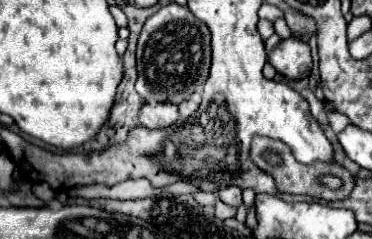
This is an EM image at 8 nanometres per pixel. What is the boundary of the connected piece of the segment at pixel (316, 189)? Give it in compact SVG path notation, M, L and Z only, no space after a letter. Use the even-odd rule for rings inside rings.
M256 137L254 141L252 141L252 149L250 149L250 157L252 157L252 161L262 169L262 171L268 171L272 177L274 177L274 181L276 181L276 187L278 187L278 191L280 193L302 193L302 195L310 195L310 197L316 197L316 199L324 199L324 201L338 201L338 199L344 199L350 191L352 191L352 187L354 187L354 177L350 175L350 171L346 171L342 165L324 165L324 163L312 163L312 165L300 165L296 159L294 159L294 155L292 155L292 151L284 145L284 143L280 143L280 141L274 141L274 139L262 139L262 137ZM264 151L276 151L278 155L280 155L280 163L278 165L272 165L272 163L268 163L262 155L264 155ZM320 175L334 175L334 177L338 177L338 179L342 179L342 187L340 189L330 189L330 187L326 187L324 183L320 183Z

